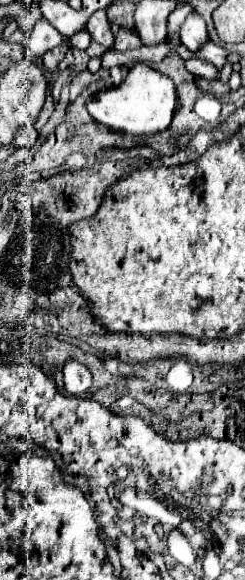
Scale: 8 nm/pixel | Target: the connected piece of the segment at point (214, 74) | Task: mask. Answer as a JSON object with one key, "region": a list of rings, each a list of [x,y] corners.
{"region":[[[200,57],[188,59],[188,61],[186,61],[186,67],[188,67],[188,71],[194,73],[196,77],[202,77],[202,79],[208,79],[208,81],[218,79],[218,75],[220,75],[220,67],[212,65],[210,61],[200,59]]]}

